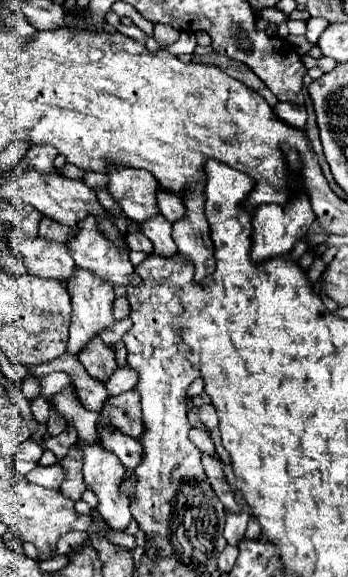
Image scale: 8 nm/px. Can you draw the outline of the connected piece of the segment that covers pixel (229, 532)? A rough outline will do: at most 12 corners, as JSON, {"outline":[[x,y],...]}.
{"outline":[[236,492],[242,506],[238,514],[226,516],[224,538],[228,544],[238,544],[244,538],[250,520],[244,498]]}

